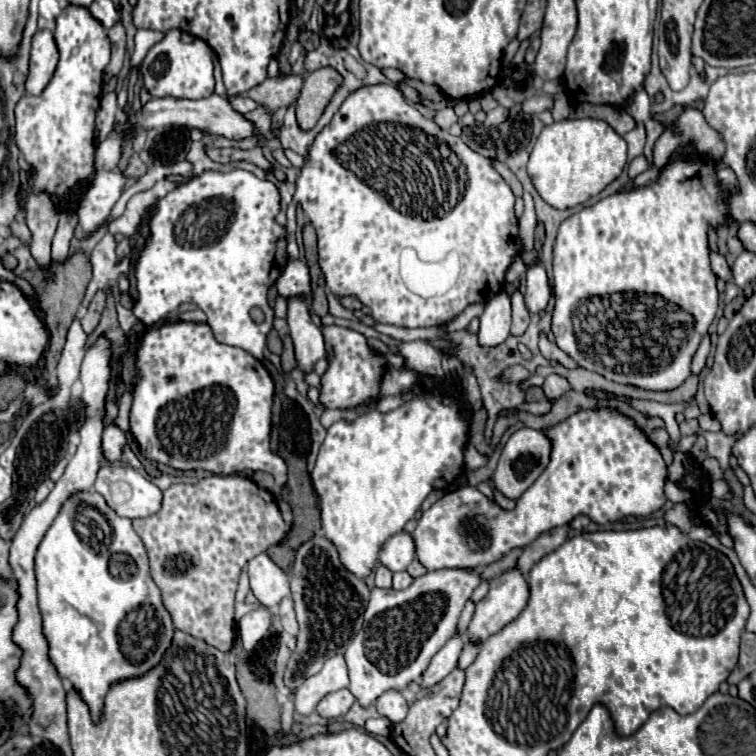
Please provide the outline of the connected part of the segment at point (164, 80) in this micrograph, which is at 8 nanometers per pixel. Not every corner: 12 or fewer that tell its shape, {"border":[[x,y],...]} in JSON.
{"border":[[178,30],[144,62],[150,96],[206,98],[214,60],[204,40],[184,44]]}

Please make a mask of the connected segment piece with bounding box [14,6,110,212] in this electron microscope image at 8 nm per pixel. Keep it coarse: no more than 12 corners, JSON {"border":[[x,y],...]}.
{"border":[[80,6],[56,18],[58,66],[18,100],[14,140],[74,212],[94,176],[110,40]]}

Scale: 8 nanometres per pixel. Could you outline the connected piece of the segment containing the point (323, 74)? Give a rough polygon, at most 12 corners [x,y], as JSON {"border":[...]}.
{"border":[[334,68],[308,74],[296,102],[302,130],[314,128],[340,88]]}

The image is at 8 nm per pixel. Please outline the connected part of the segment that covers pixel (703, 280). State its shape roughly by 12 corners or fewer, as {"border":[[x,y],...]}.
{"border":[[730,168],[560,224],[552,334],[580,368],[674,390],[718,310]]}

